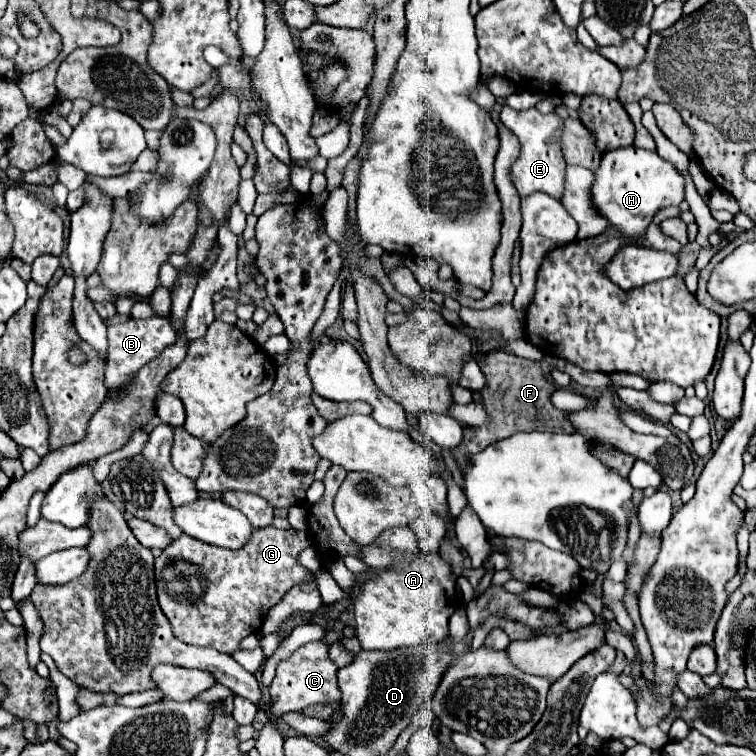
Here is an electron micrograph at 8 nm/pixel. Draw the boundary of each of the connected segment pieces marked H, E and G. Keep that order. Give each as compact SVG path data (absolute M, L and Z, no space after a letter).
M634 145L606 151L600 167L594 171L592 205L600 217L608 221L608 227L626 241L640 241L642 231L648 229L652 217L664 207L678 207L684 201L684 177L672 167L672 163L660 159L654 151L644 151Z
M502 107L500 121L518 137L520 155L512 163L512 183L518 189L520 197L530 195L532 191L544 191L550 197L560 199L560 191L564 191L564 157L560 155L560 123L562 119L554 113L542 115L540 111L524 109L518 111L510 107Z
M264 527L254 529L248 543L240 549L212 547L204 541L196 541L188 535L180 535L172 541L160 557L156 557L156 591L158 603L174 629L174 637L198 647L212 647L222 653L234 653L238 643L250 633L258 633L268 611L282 601L282 597L302 581L312 581L312 571L298 563L298 555L304 547L310 547L308 531Z

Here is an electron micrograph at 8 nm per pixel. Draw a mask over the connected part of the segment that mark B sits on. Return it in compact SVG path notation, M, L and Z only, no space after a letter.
M150 317L150 319L128 319L120 325L108 327L108 359L106 359L106 387L116 389L124 381L128 381L142 365L146 365L150 359L154 359L160 349L166 345L172 345L176 339L176 333L172 331L172 325L168 319L162 317Z

